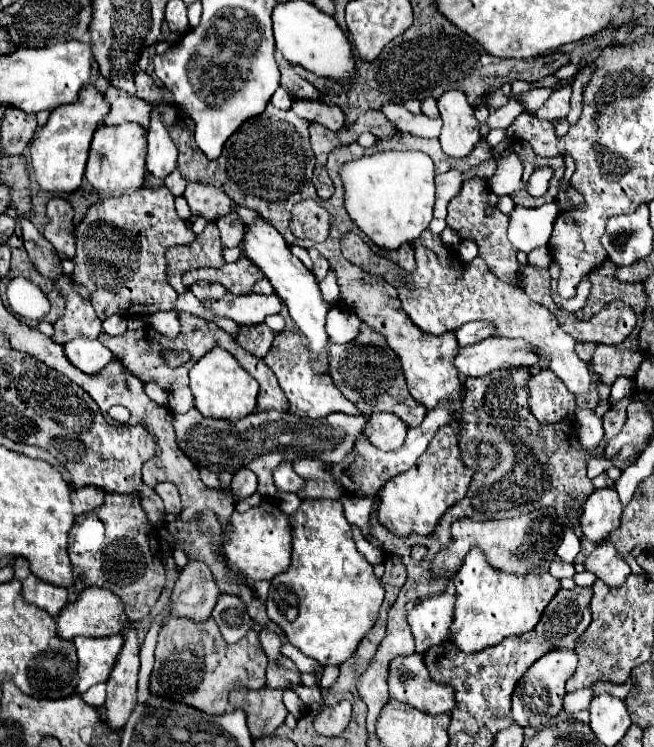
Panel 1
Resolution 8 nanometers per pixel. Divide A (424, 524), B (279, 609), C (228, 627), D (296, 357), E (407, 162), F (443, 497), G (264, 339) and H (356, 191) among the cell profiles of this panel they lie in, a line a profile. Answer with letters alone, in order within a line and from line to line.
A F
B
C
D
E H
G

